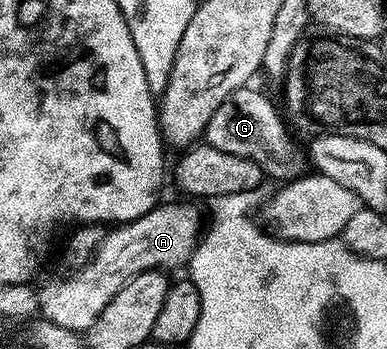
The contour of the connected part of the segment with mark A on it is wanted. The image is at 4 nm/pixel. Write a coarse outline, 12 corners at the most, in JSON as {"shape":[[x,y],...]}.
{"shape":[[162,202],[114,226],[89,263],[39,287],[46,319],[84,333],[139,272],[184,268],[200,213]]}

